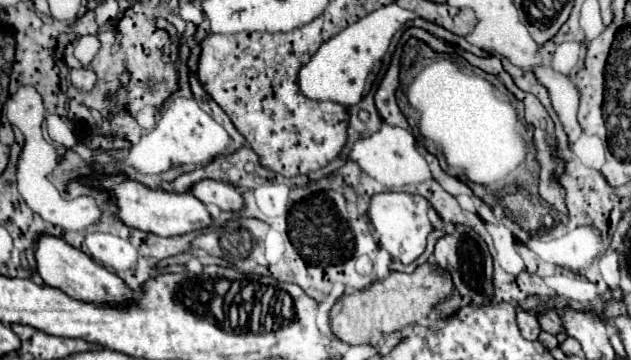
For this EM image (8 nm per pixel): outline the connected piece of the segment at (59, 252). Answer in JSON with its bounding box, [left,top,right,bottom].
[34,235,134,305]

